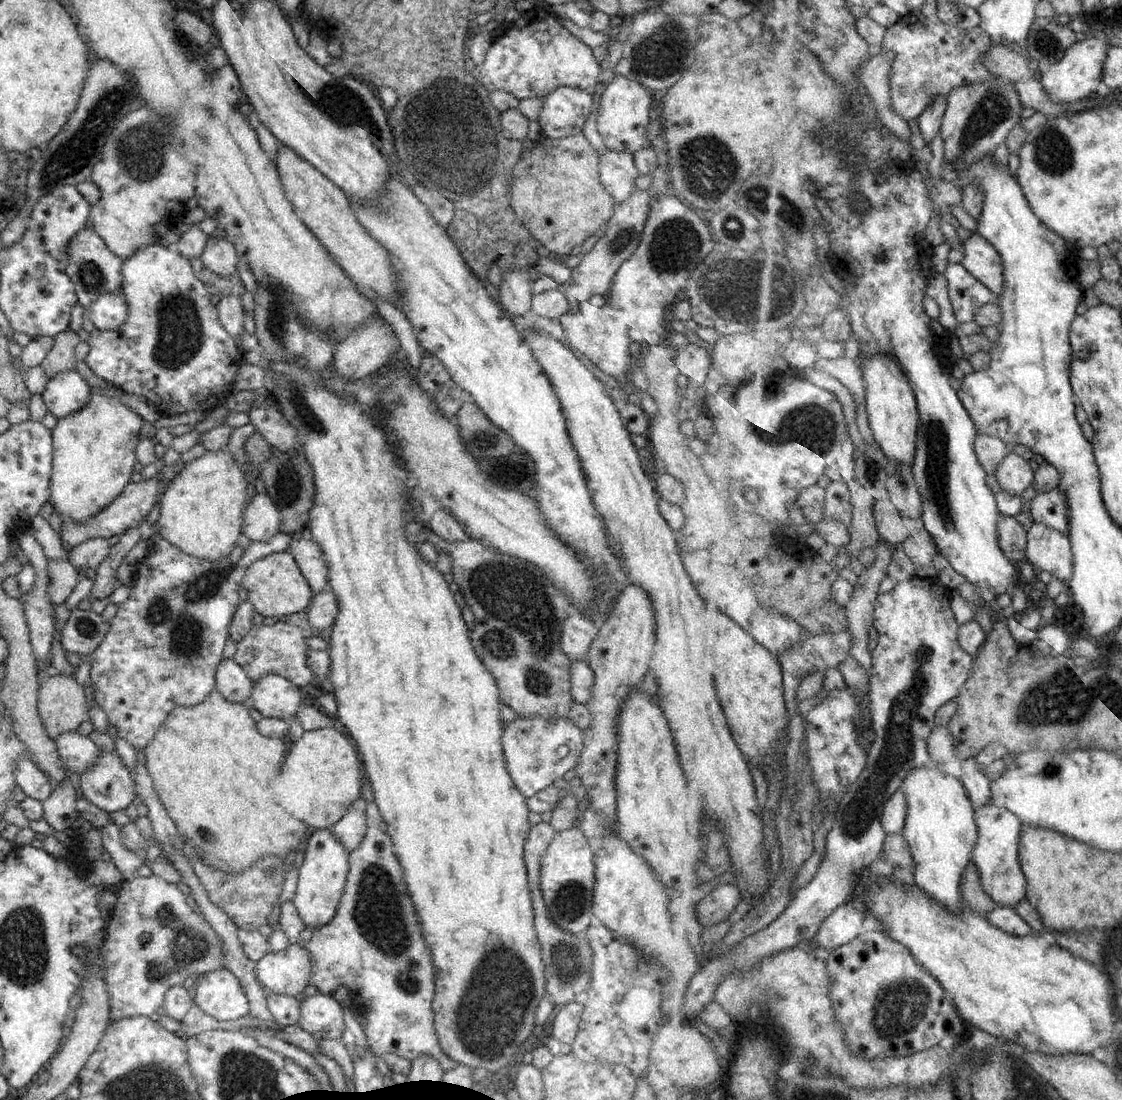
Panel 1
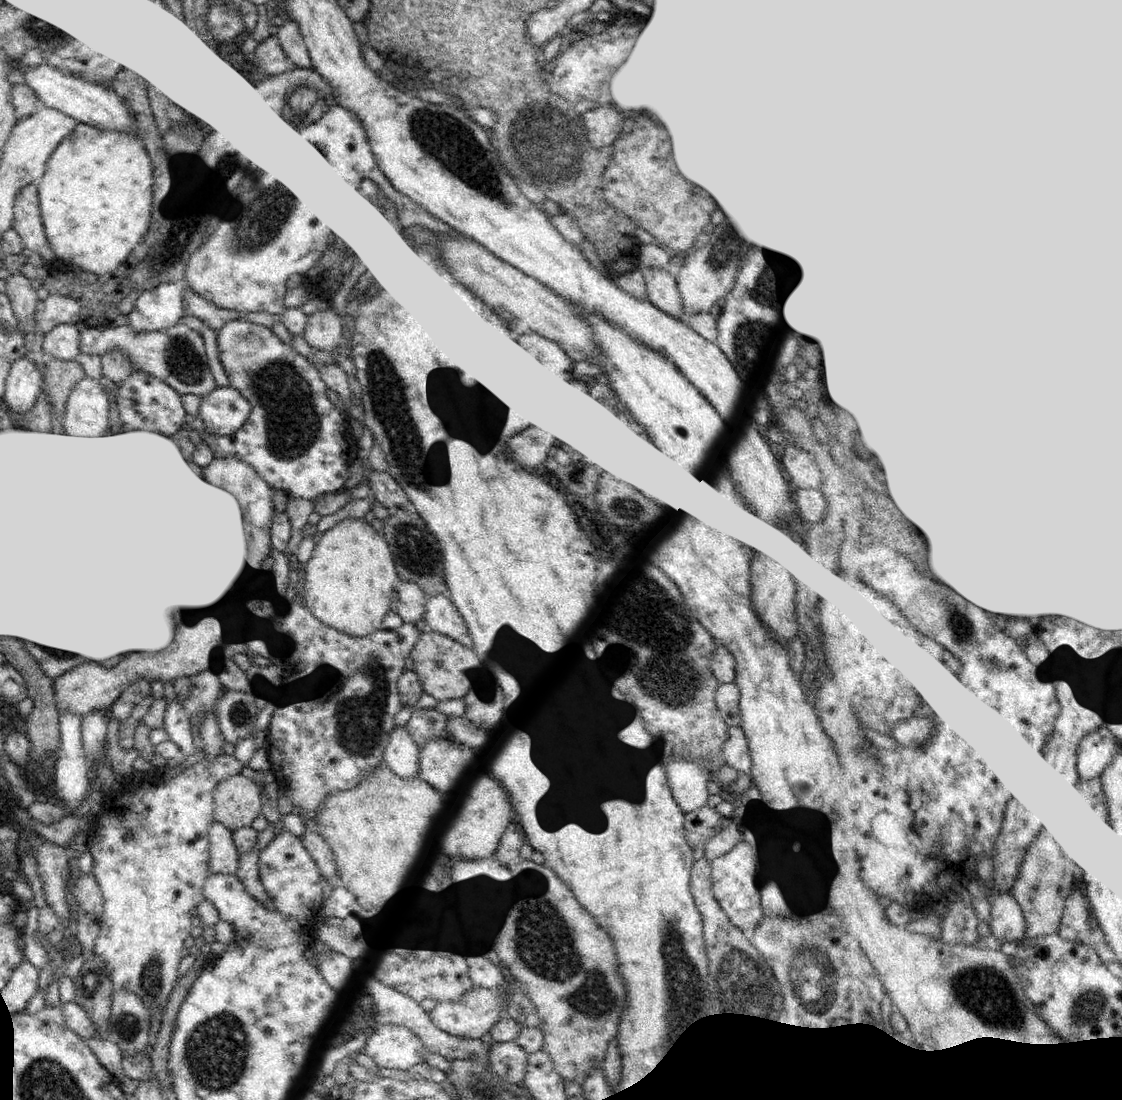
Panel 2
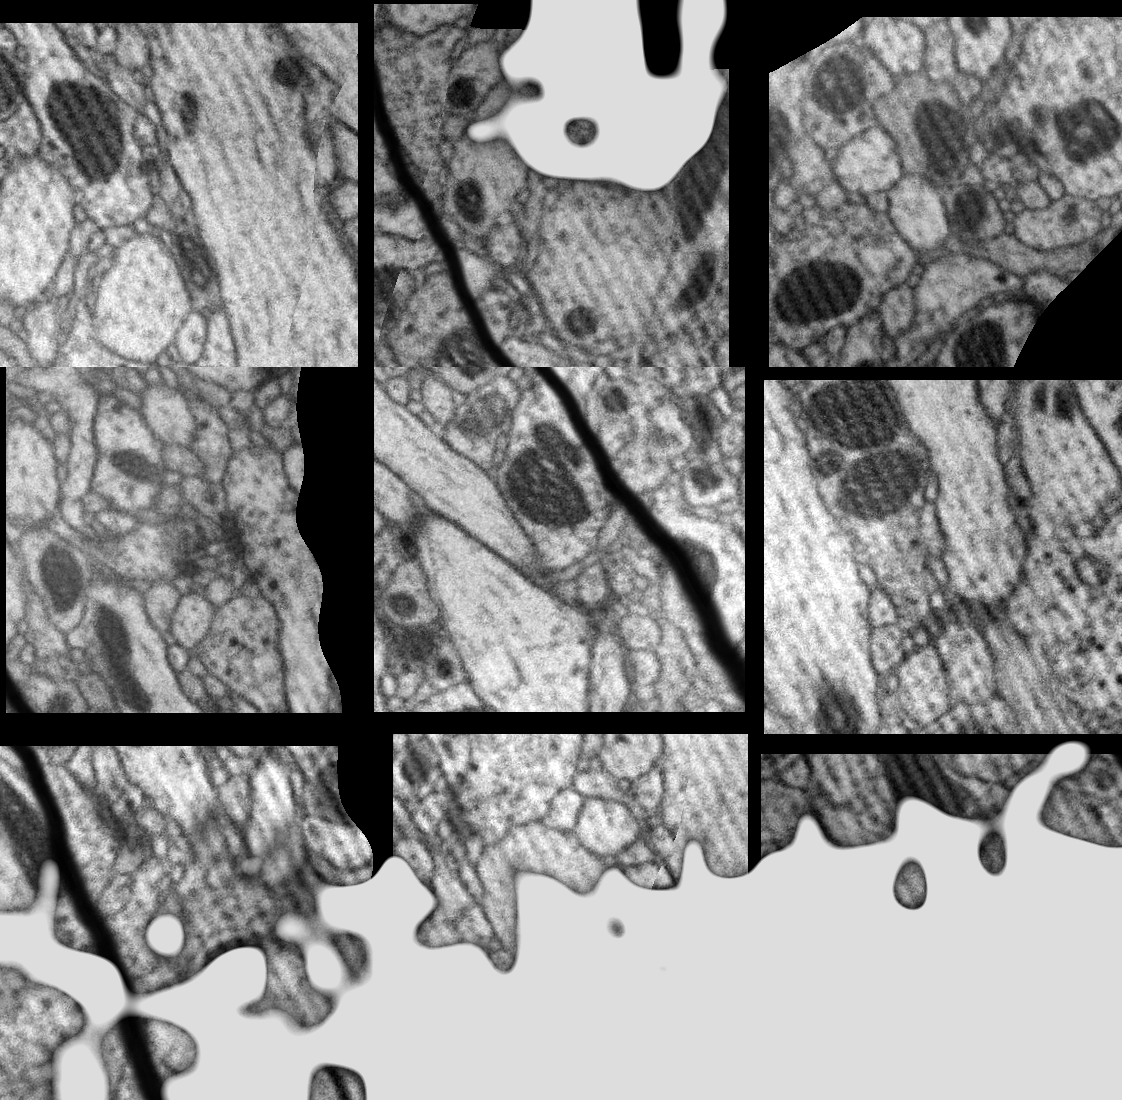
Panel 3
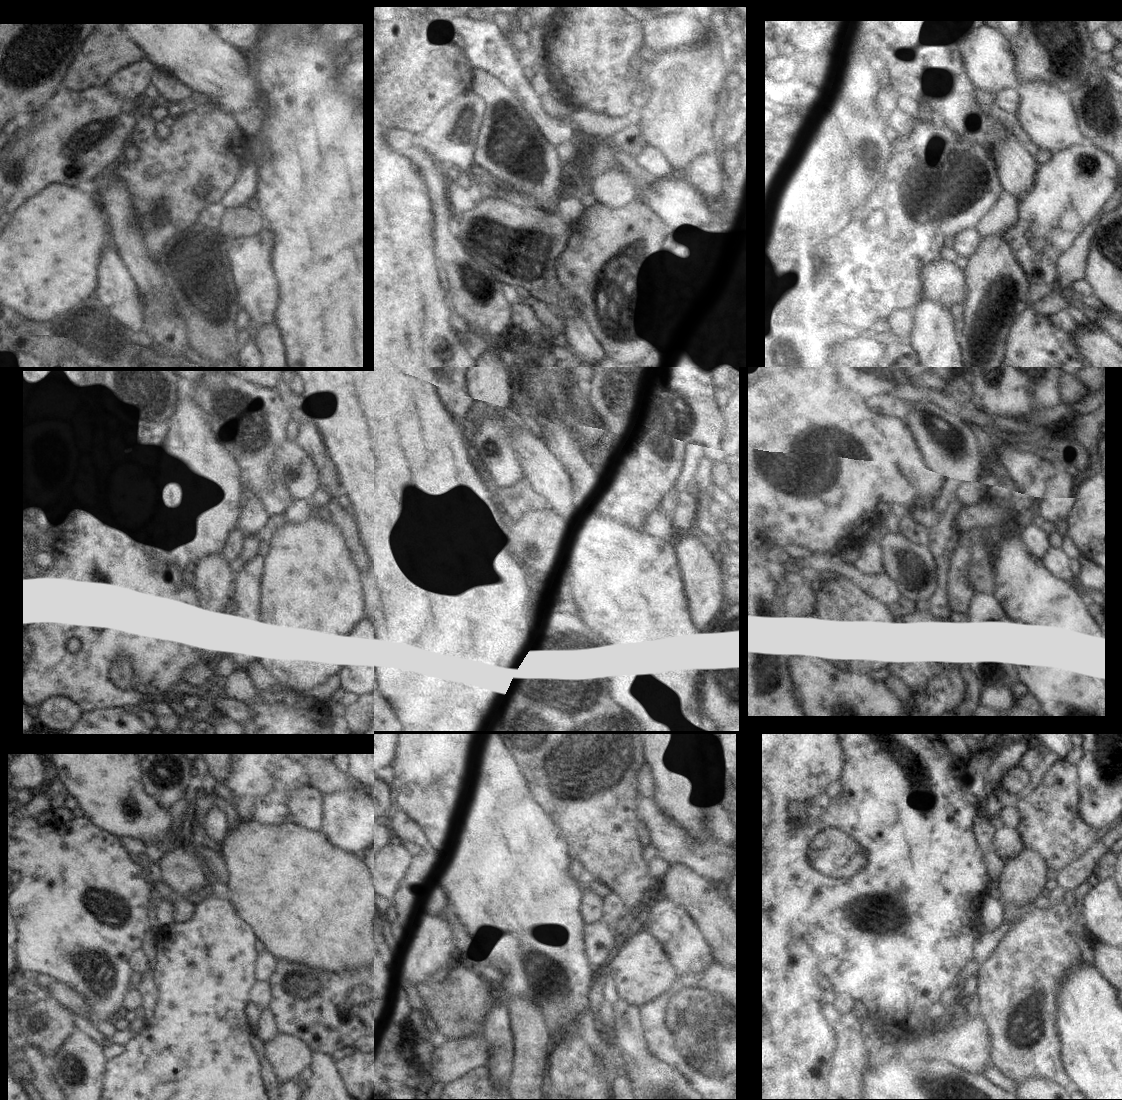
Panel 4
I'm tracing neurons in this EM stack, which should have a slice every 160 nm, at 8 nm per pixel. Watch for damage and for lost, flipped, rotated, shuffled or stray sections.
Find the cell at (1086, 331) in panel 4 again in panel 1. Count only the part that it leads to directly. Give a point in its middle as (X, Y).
(981, 259)

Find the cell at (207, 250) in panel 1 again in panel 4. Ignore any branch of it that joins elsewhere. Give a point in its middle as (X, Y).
(268, 344)

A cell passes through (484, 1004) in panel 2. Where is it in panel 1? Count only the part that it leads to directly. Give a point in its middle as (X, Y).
(283, 974)

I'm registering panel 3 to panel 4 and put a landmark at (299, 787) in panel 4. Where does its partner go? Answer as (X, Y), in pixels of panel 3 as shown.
(547, 776)

